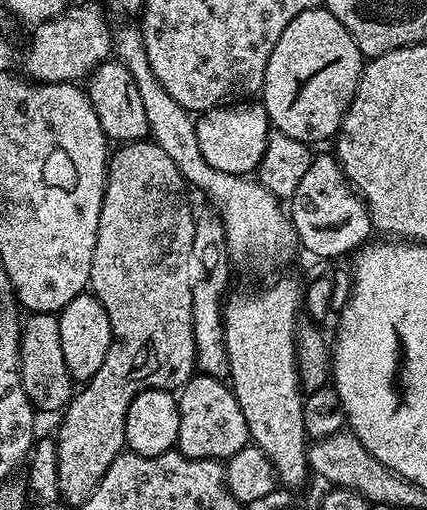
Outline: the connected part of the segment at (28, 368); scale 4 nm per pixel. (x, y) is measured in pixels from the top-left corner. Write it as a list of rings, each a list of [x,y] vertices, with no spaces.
[[[31,313],[22,320],[19,336],[19,372],[21,373],[21,385],[32,407],[40,412],[56,411],[59,413],[71,402],[73,380],[65,365],[65,357],[61,353],[61,329],[58,314]]]

